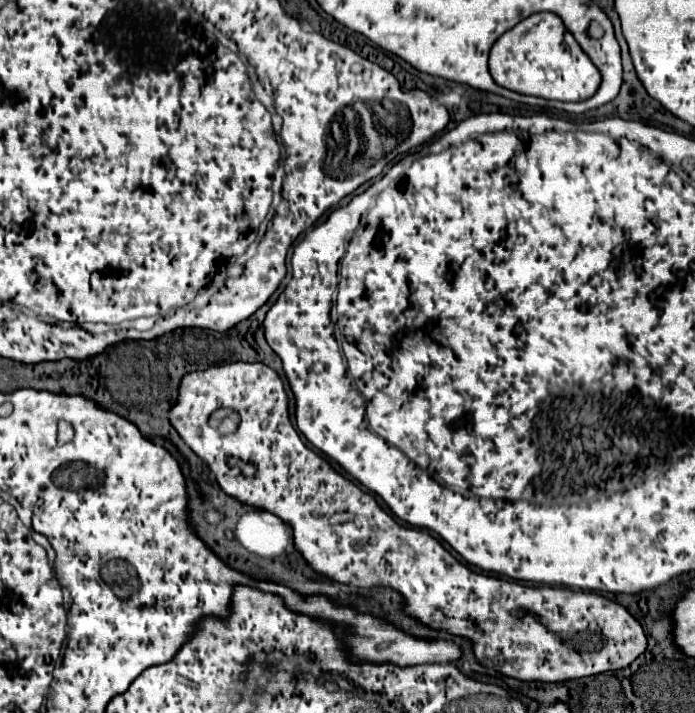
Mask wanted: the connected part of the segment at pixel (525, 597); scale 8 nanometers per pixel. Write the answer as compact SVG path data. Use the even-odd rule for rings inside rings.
M238 361L184 375L178 403L170 409L170 423L186 441L186 445L204 463L208 463L224 493L240 499L242 503L272 511L288 525L292 525L294 545L304 555L308 565L314 567L314 571L334 581L354 583L358 587L386 585L398 589L406 597L406 611L412 617L434 629L472 639L478 659L482 659L482 647L494 649L496 659L500 661L500 671L508 677L522 681L560 683L566 679L578 679L628 667L648 647L642 625L620 603L614 603L593 591L550 585L534 587L472 571L456 557L452 557L430 533L396 523L394 517L388 515L370 493L364 493L358 485L334 471L326 459L304 445L290 423L288 397L282 379L264 363ZM220 407L230 407L240 413L242 421L236 433L222 435L208 425L210 415Z

